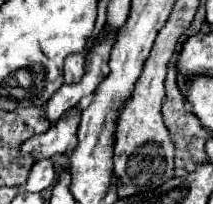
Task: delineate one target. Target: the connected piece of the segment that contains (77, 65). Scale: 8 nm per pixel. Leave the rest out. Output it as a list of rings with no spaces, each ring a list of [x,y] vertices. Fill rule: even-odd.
[[[73,54],[67,58],[65,66],[63,66],[63,76],[65,76],[65,84],[73,84],[79,82],[85,74],[85,56],[83,54]]]

